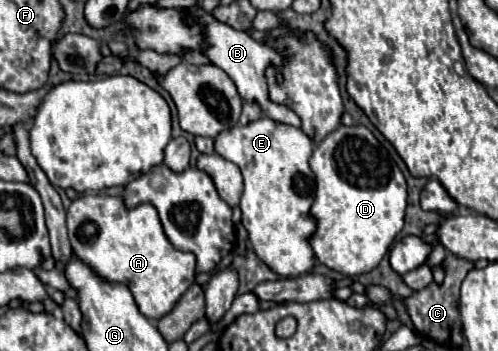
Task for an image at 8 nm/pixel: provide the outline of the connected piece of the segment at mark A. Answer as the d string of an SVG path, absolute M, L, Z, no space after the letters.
M107 193L81 195L67 209L67 229L75 255L81 261L85 261L105 281L127 285L135 297L139 311L149 319L159 319L167 315L173 309L173 305L179 301L179 297L195 281L195 255L183 253L169 243L163 225L159 221L157 209L151 203L141 203L133 209L127 209L123 197L113 197Z

